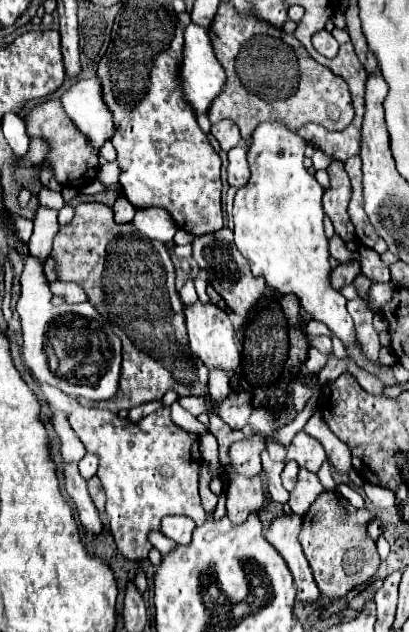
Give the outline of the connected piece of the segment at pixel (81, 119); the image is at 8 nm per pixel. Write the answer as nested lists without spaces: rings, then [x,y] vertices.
[[[76,79],[60,97],[62,109],[72,117],[74,125],[92,139],[96,151],[114,133],[112,115],[102,101],[100,81],[96,79]]]

